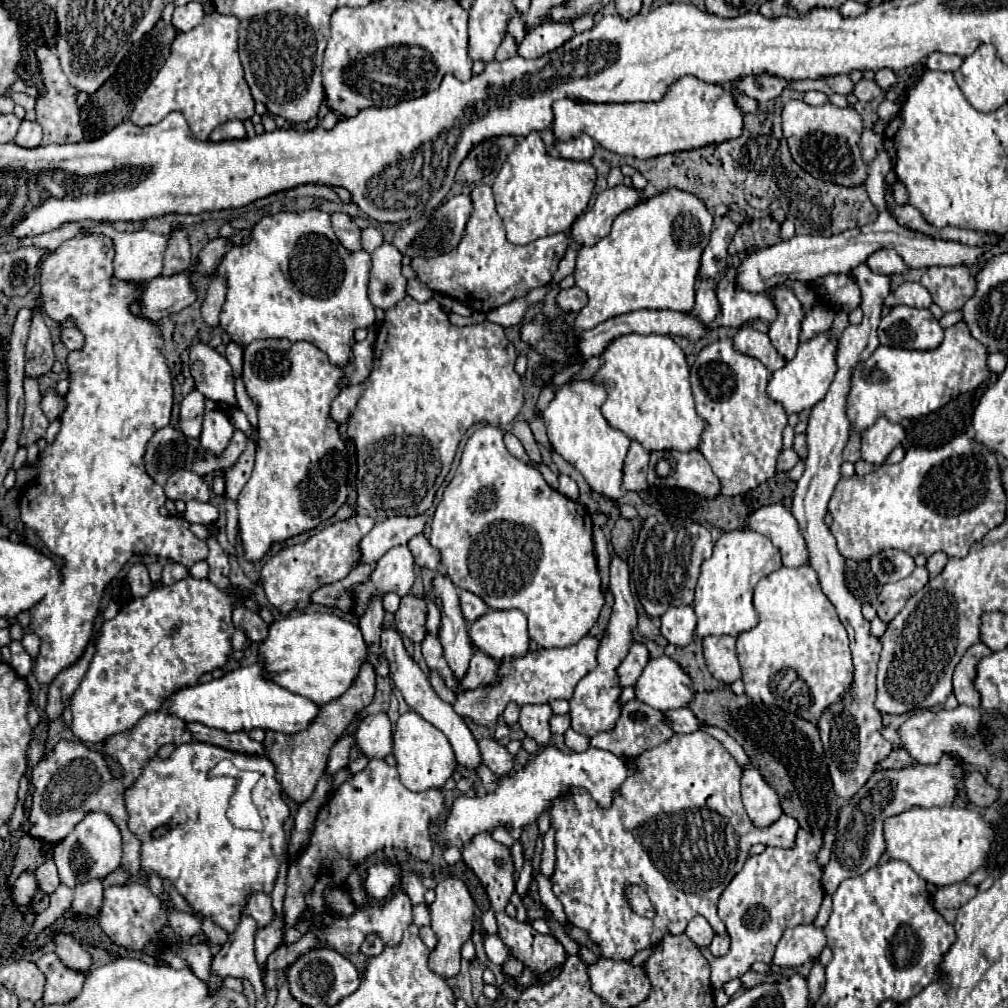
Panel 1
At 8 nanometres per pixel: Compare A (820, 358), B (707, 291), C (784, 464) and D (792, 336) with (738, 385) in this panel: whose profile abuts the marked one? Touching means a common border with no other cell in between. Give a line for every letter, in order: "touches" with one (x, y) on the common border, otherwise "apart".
A: touches (772, 398)
B: apart
C: touches (777, 461)
D: apart

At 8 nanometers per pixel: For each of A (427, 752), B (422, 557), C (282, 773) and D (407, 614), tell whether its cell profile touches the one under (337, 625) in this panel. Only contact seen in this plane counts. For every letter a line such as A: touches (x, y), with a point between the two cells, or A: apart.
A: apart
B: apart
C: touches (347, 689)
D: apart

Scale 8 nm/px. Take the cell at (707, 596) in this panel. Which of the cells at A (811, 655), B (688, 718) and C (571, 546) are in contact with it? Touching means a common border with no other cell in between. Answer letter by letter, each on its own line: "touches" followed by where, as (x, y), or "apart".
A: touches (753, 603)
B: apart
C: apart

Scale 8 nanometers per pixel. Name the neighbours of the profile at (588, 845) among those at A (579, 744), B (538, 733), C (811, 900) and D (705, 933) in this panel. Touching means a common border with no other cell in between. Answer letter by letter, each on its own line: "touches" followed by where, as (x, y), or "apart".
A: apart
B: apart
C: touches (723, 891)
D: touches (703, 918)

